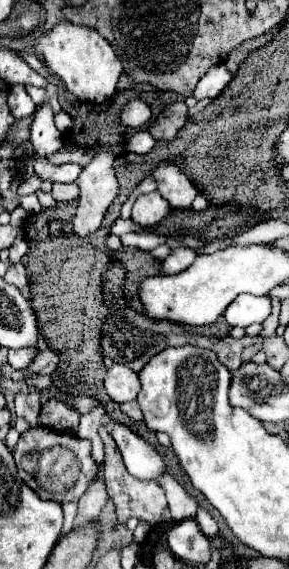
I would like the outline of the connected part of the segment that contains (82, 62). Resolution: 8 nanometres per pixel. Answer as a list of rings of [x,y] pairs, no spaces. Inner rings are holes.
[[[69,21],[55,25],[47,35],[39,37],[35,41],[35,51],[41,53],[45,65],[81,101],[91,101],[91,103],[107,101],[115,93],[117,81],[123,73],[123,65],[117,59],[115,51],[95,29],[75,25],[75,23],[69,23]]]

